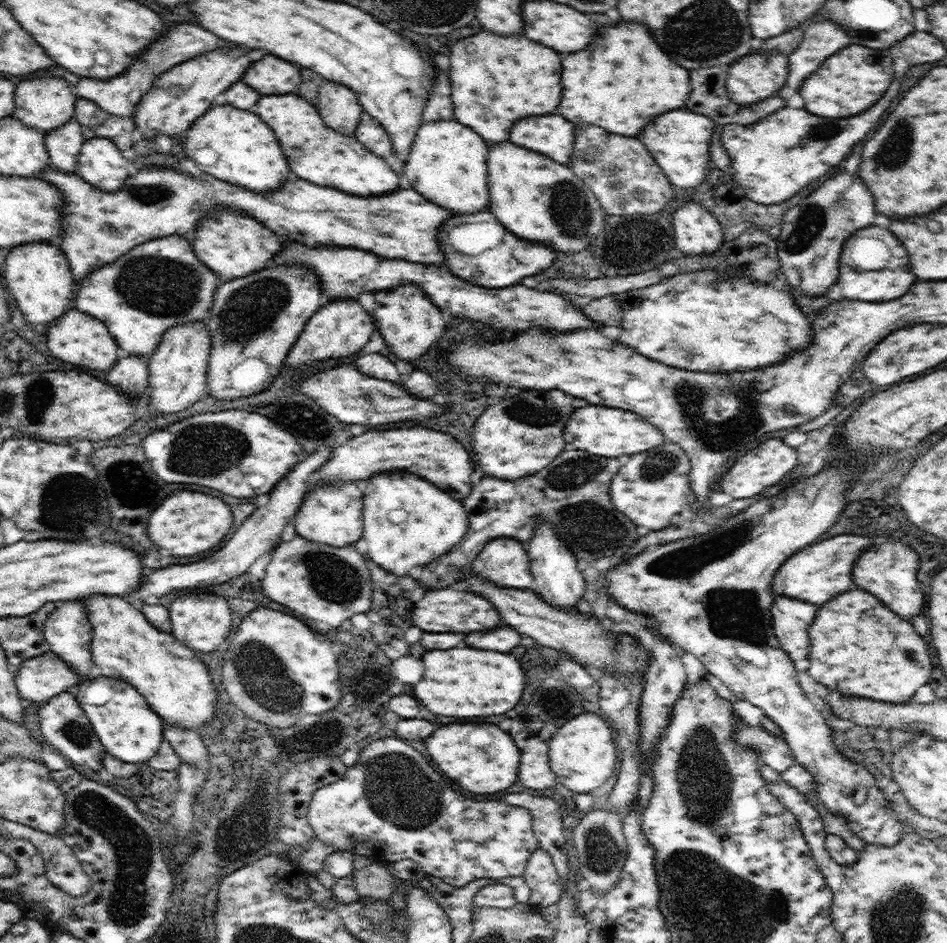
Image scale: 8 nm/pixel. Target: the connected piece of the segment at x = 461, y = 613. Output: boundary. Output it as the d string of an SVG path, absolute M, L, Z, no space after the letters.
M452 586L436 592L428 590L426 596L418 602L418 606L412 606L408 614L414 626L428 632L476 632L476 630L492 630L502 624L500 614L496 612L496 608L492 608L492 604L486 598L470 592L458 592Z

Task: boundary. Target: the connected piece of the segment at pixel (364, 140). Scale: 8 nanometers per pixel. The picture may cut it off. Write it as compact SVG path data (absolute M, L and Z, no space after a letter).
M366 111L361 114L355 130L355 137L376 156L385 158L394 153L392 141L384 127Z

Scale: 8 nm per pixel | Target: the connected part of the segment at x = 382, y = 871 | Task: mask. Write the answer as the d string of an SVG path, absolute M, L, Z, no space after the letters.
M371 865L353 871L353 881L362 896L373 900L389 900L396 889L395 879L386 865Z

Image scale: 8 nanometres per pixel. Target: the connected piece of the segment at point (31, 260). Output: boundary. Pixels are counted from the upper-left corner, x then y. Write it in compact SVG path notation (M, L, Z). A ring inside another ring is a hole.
M28 242L10 249L6 256L4 278L12 303L18 304L20 312L30 324L48 324L62 316L72 304L72 276L69 260L58 242Z

